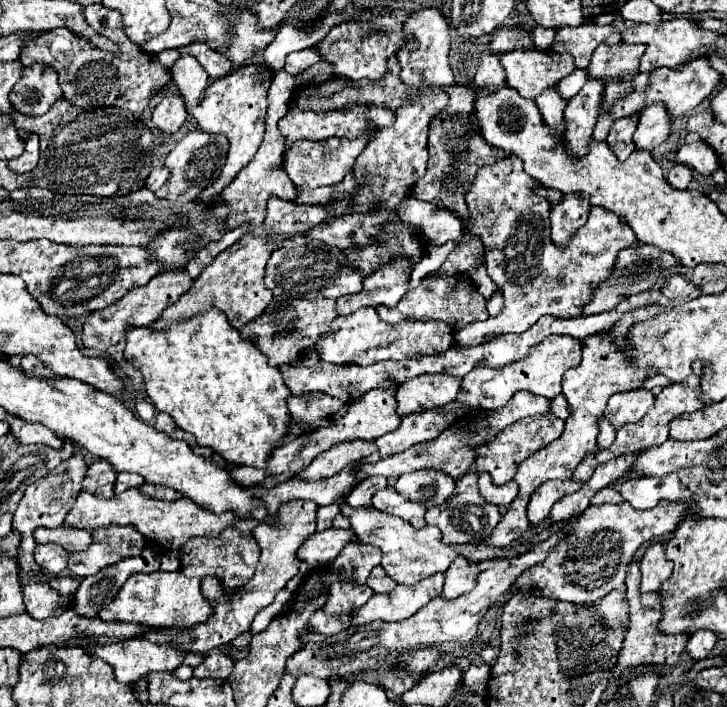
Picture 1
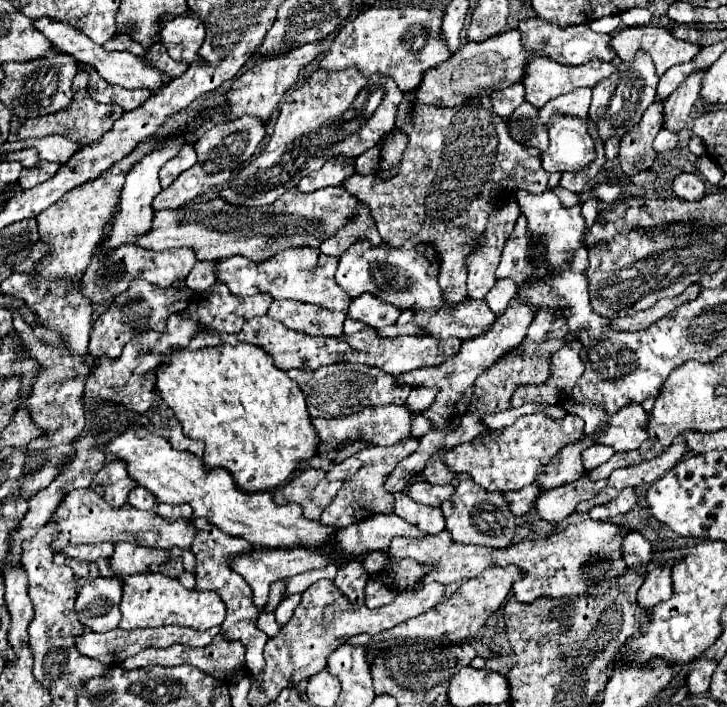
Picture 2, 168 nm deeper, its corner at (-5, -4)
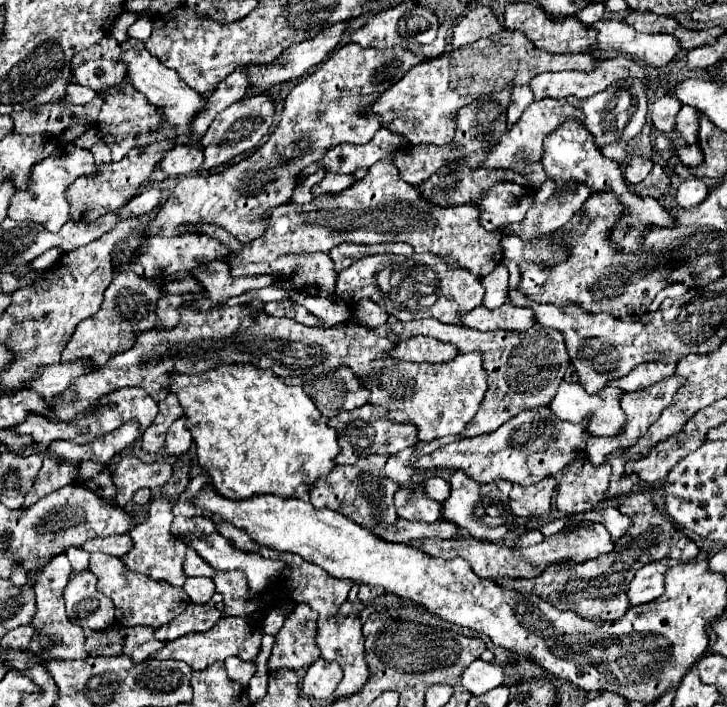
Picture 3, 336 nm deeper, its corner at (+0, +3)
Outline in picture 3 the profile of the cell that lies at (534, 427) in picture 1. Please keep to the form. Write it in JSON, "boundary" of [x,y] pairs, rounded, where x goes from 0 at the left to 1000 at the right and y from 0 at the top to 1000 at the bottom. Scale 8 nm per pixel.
{"boundary":[[[740,576],[713,584],[677,612],[657,615],[649,621],[633,621],[600,635],[594,644],[580,644],[575,652],[569,652],[569,663],[635,663],[657,683],[696,678],[702,683],[724,689],[746,680],[754,672],[765,672],[779,658],[784,658],[790,646],[803,641],[809,618],[812,612],[806,610],[806,595],[770,595],[768,590],[762,590],[762,584],[757,584],[754,576]]]}

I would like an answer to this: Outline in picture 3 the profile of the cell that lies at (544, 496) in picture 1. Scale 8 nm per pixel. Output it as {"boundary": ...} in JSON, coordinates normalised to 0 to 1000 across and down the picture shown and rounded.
{"boundary":[[[795,646],[773,666],[762,714],[779,728],[814,723],[823,711],[834,706],[836,683],[839,683],[836,655],[820,661],[806,646]]]}

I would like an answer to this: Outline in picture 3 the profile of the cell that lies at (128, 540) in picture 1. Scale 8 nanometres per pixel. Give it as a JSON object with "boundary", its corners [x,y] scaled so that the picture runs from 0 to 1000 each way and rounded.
{"boundary":[[[253,646],[237,658],[237,678],[228,686],[223,686],[220,694],[212,697],[204,734],[179,751],[179,760],[184,762],[184,777],[168,788],[168,793],[176,805],[198,810],[215,822],[231,822],[239,830],[250,830],[256,822],[256,813],[250,805],[250,796],[256,788],[256,771],[250,762],[245,765],[234,754],[234,743],[237,743],[237,731],[239,731],[237,717],[242,714],[245,703],[253,697],[259,683],[261,683],[261,646]]]}

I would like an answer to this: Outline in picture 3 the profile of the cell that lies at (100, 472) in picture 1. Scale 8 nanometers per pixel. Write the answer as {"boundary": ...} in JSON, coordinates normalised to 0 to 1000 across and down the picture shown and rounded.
{"boundary":[[[182,644],[165,646],[160,666],[154,669],[157,686],[162,692],[162,700],[160,700],[162,714],[173,717],[190,692],[223,689],[234,678],[234,672],[237,672],[237,661],[231,655],[201,658]]]}

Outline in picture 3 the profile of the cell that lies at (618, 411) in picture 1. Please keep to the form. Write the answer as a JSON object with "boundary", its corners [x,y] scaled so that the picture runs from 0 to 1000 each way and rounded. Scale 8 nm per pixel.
{"boundary":[[[776,539],[770,547],[768,547],[768,556],[765,562],[759,564],[757,570],[757,579],[779,593],[779,595],[787,595],[787,598],[795,598],[801,593],[809,593],[809,610],[812,615],[828,615],[828,618],[839,618],[839,615],[850,615],[858,604],[858,595],[861,595],[861,587],[856,584],[853,579],[853,562],[856,562],[856,550],[847,550],[847,547],[831,547],[828,556],[820,556],[820,559],[812,559],[801,550],[801,545],[795,542],[784,542],[784,539]]]}

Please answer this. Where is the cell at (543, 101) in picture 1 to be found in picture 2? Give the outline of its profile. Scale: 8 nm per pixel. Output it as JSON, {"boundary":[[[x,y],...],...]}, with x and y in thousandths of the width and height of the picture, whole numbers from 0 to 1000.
{"boundary":[[[763,161],[752,187],[758,204],[744,218],[744,232],[752,243],[794,243],[818,226],[816,198],[799,167]]]}

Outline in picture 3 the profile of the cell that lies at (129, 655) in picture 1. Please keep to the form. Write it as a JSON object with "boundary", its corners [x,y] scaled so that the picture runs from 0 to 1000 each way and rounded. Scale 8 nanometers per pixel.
{"boundary":[[[311,873],[311,876],[303,876],[300,884],[294,884],[294,890],[283,895],[256,895],[239,907],[231,907],[226,918],[209,926],[209,932],[245,932],[245,935],[259,938],[267,949],[278,949],[286,941],[297,935],[308,935],[316,926],[325,926],[333,935],[352,932],[358,924],[360,901],[363,901],[363,893],[355,887],[355,881],[347,881],[333,873]]]}

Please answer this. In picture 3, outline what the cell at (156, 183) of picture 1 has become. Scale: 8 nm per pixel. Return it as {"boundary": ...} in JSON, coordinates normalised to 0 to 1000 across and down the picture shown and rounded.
{"boundary":[[[242,205],[220,228],[220,236],[234,250],[242,250],[242,248],[259,248],[259,245],[275,242],[278,239],[278,228],[281,228],[278,205],[264,205],[264,208]]]}

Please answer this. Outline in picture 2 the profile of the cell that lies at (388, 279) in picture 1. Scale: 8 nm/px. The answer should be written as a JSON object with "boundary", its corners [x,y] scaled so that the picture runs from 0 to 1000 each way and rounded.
{"boundary":[[[508,413],[491,419],[477,438],[477,447],[483,447],[486,453],[494,453],[519,467],[543,458],[549,444],[552,444],[549,436],[543,436],[541,430],[527,430],[527,424],[521,424],[519,419],[510,419]]]}

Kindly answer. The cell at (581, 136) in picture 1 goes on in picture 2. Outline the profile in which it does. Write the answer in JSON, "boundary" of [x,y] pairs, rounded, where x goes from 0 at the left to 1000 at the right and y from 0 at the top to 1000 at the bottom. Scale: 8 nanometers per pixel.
{"boundary":[[[805,167],[805,175],[807,175],[807,184],[813,187],[816,198],[818,198],[818,218],[821,218],[821,223],[818,223],[813,232],[807,232],[807,238],[799,238],[796,243],[774,246],[774,249],[772,249],[772,263],[780,266],[780,269],[785,269],[785,272],[794,272],[794,274],[799,274],[799,272],[807,266],[807,260],[821,249],[821,243],[824,243],[824,240],[832,235],[832,229],[835,229],[832,215],[829,215],[829,201],[824,201],[824,192],[818,192],[818,181],[813,181],[813,170]]]}

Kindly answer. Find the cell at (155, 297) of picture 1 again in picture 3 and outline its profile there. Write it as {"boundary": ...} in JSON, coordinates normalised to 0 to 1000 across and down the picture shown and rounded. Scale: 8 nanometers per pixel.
{"boundary":[[[182,383],[162,386],[143,414],[143,429],[138,440],[129,448],[116,451],[113,457],[105,460],[91,494],[85,496],[83,513],[102,513],[102,511],[118,508],[118,511],[127,511],[129,522],[143,519],[151,505],[179,494],[190,471],[215,463],[215,429],[220,417],[223,412],[209,397],[193,395]]]}

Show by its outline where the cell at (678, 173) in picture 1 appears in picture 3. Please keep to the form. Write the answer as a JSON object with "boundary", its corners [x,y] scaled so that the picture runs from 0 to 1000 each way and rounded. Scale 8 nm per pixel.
{"boundary":[[[944,253],[935,259],[930,270],[930,287],[938,296],[949,296],[955,290],[963,290],[974,276],[974,264],[968,262],[966,253]]]}

